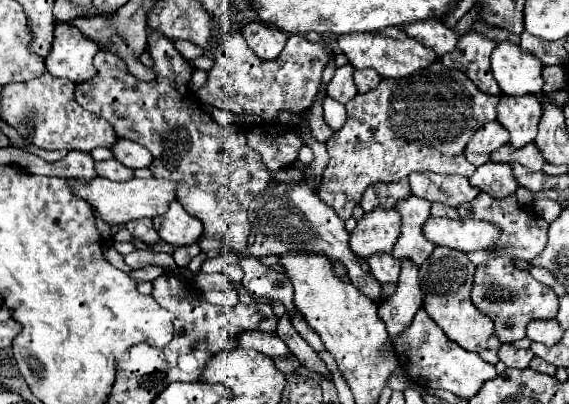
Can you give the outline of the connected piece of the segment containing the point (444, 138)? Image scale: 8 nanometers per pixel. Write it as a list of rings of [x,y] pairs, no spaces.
[[[441,61],[431,63],[431,67],[427,67],[427,69],[423,69],[423,71],[417,71],[415,75],[409,75],[407,79],[383,79],[381,85],[379,85],[375,91],[369,91],[369,93],[365,93],[365,95],[355,95],[355,99],[351,99],[351,101],[345,105],[345,109],[347,109],[347,121],[345,121],[345,125],[327,141],[329,163],[327,163],[325,171],[323,171],[321,185],[317,187],[319,199],[325,201],[329,207],[333,207],[335,213],[337,213],[343,221],[347,221],[347,219],[353,215],[355,205],[359,205],[365,189],[371,187],[371,185],[375,185],[375,183],[399,181],[399,179],[409,177],[409,175],[415,173],[415,171],[433,171],[433,173],[441,173],[441,175],[463,175],[463,177],[471,177],[471,175],[475,173],[475,165],[471,165],[471,163],[463,157],[463,149],[465,149],[467,141],[473,137],[473,133],[475,133],[481,125],[485,125],[485,123],[489,123],[489,121],[495,121],[499,101],[501,101],[501,97],[491,97],[491,95],[481,93],[481,91],[475,87],[475,83],[471,83],[471,79],[467,79],[467,75],[463,75],[461,71],[445,69],[445,67],[441,65]]]

